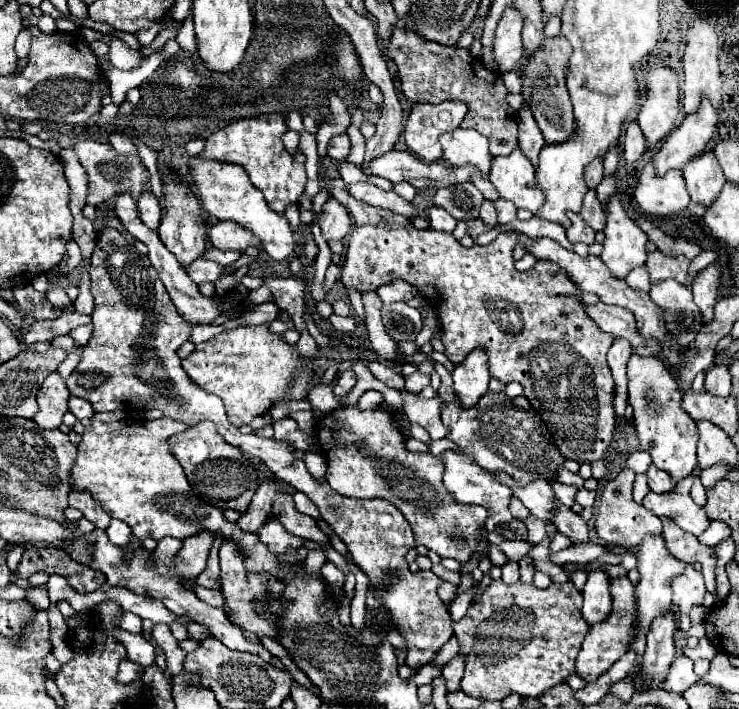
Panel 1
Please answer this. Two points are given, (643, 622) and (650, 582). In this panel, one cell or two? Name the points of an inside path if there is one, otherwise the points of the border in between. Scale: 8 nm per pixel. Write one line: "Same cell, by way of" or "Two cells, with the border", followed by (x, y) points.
Same cell, by way of (648, 602)

